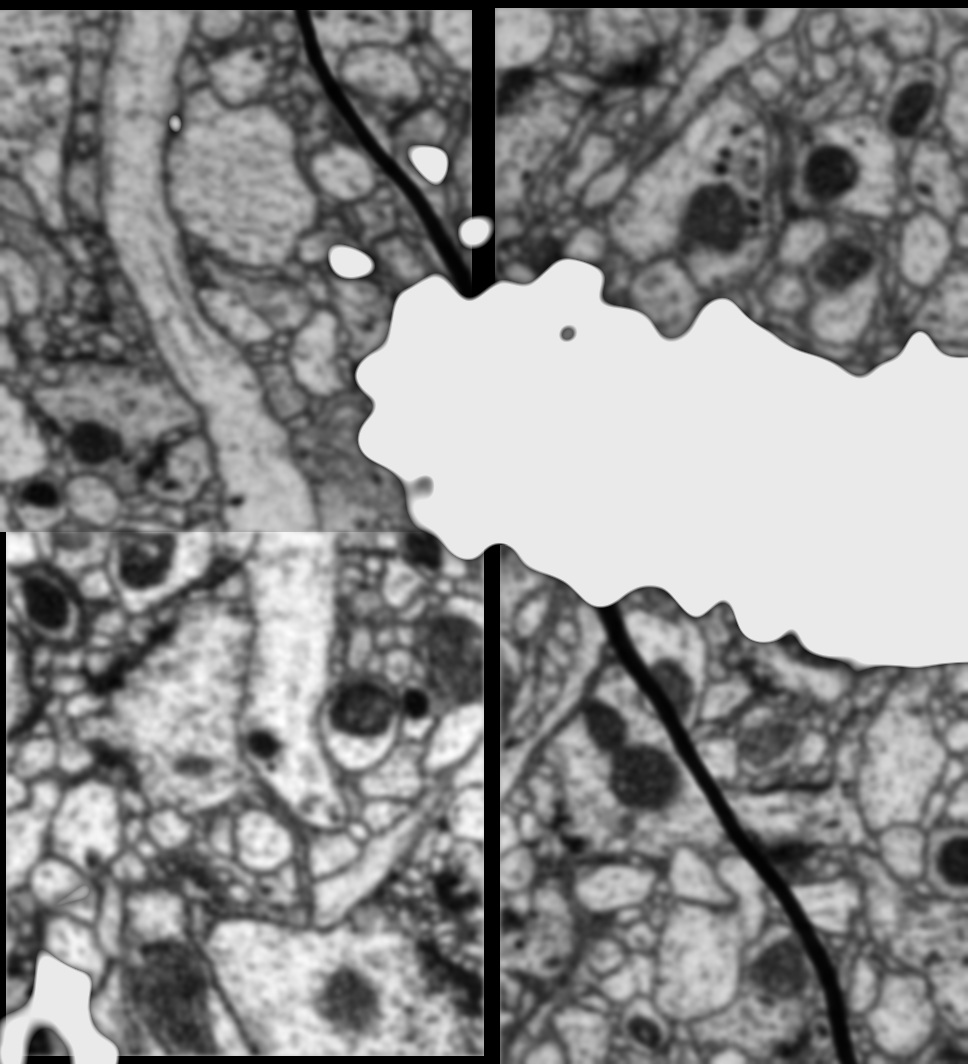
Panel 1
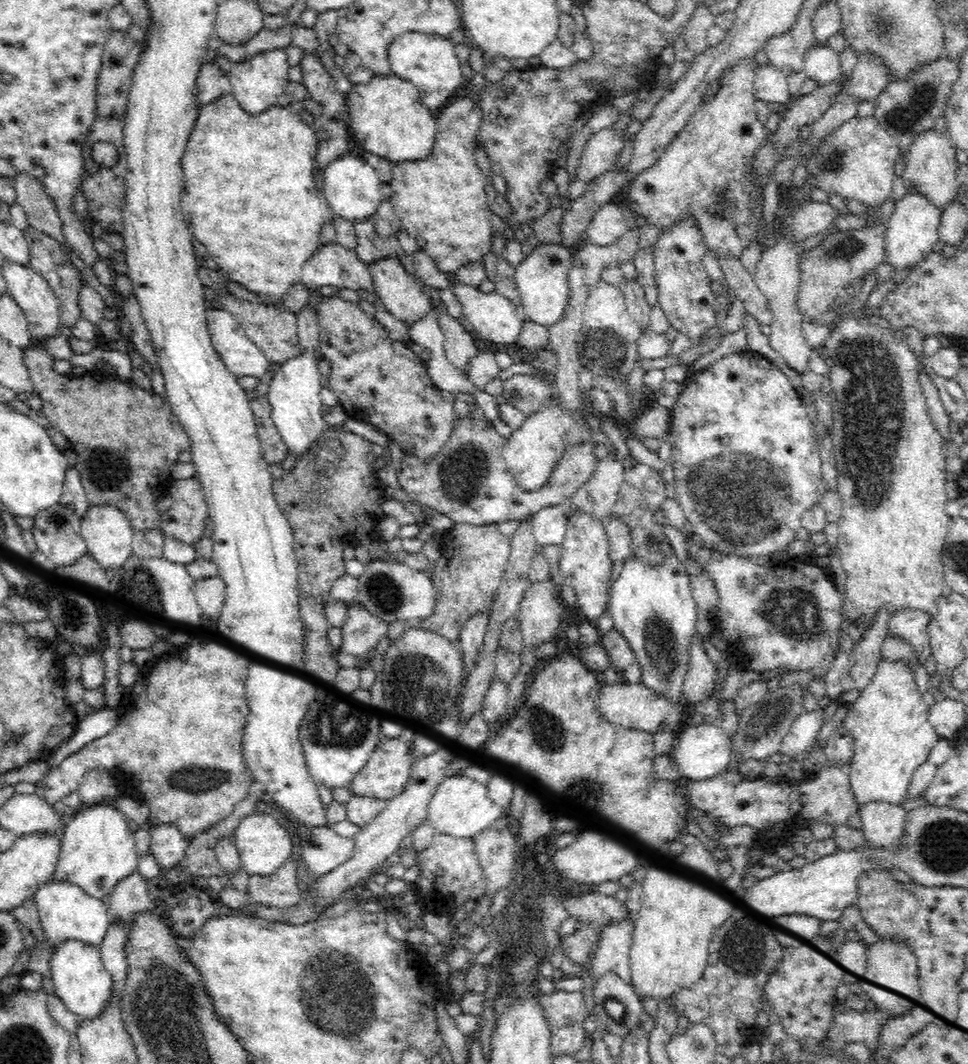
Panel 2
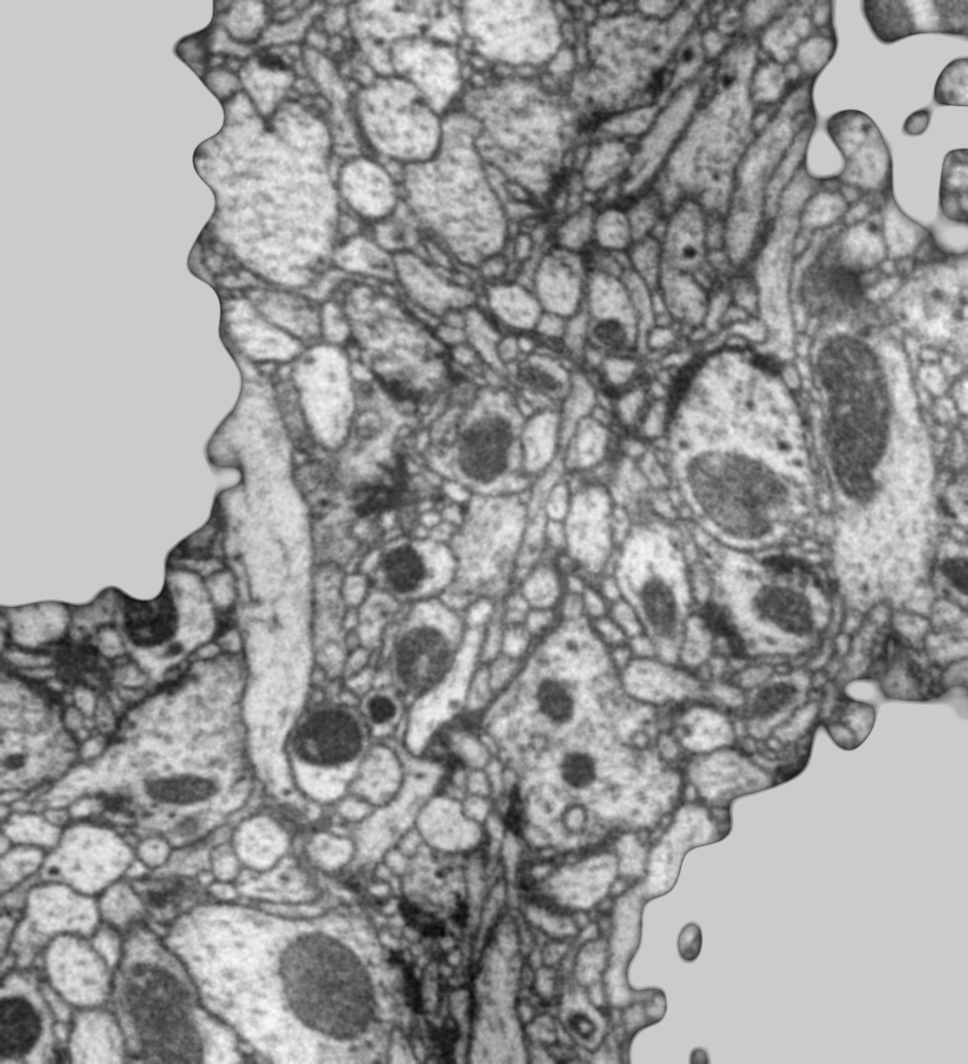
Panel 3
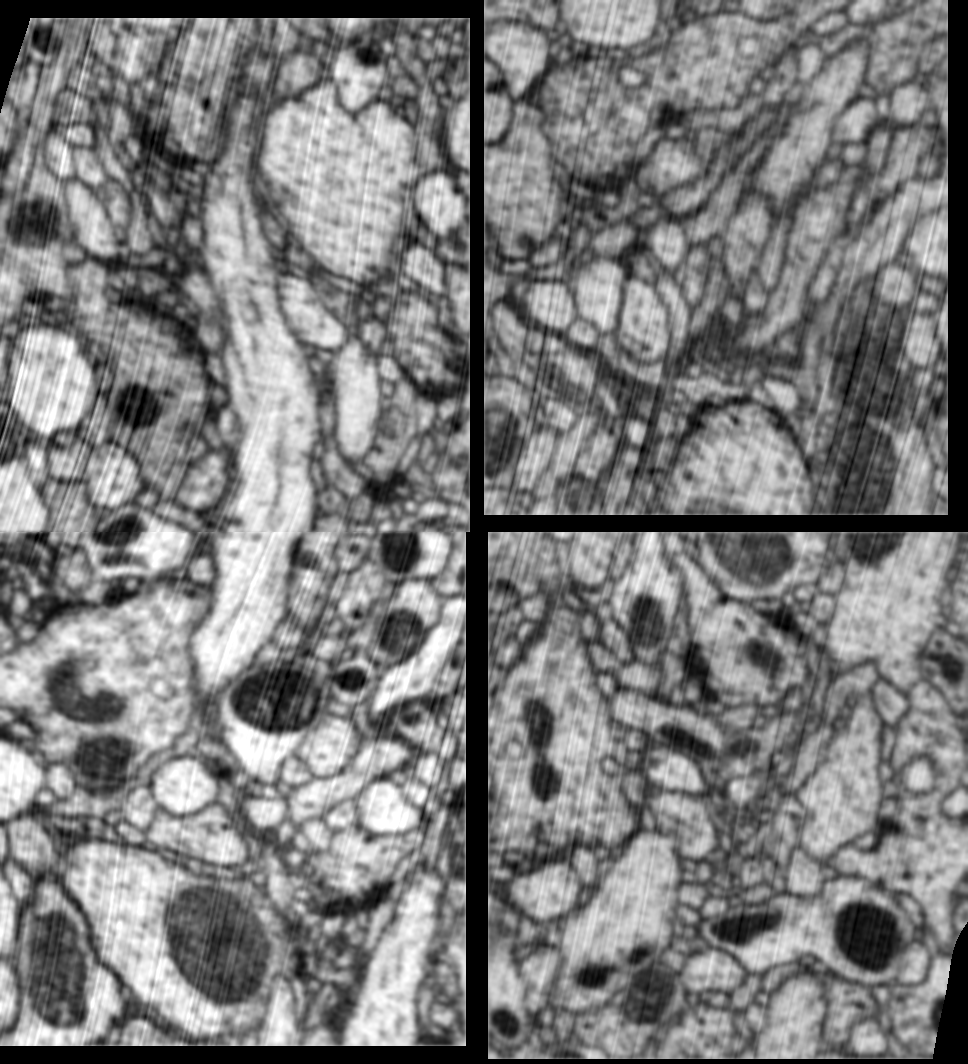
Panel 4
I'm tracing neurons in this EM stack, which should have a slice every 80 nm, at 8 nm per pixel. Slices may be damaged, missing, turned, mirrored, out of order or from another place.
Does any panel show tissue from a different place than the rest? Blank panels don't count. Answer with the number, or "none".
none

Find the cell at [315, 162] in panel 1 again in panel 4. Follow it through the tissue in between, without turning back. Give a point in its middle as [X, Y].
[442, 208]

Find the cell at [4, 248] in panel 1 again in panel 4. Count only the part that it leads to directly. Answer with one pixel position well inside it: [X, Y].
[90, 223]

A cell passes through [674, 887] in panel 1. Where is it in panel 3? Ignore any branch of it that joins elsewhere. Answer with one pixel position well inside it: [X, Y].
[632, 857]

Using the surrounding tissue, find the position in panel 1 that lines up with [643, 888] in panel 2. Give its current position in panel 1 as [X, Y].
[667, 913]

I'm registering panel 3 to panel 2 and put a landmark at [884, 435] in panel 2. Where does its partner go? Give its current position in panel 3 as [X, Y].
[874, 451]

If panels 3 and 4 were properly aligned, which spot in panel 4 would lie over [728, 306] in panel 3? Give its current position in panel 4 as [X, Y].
[762, 361]

